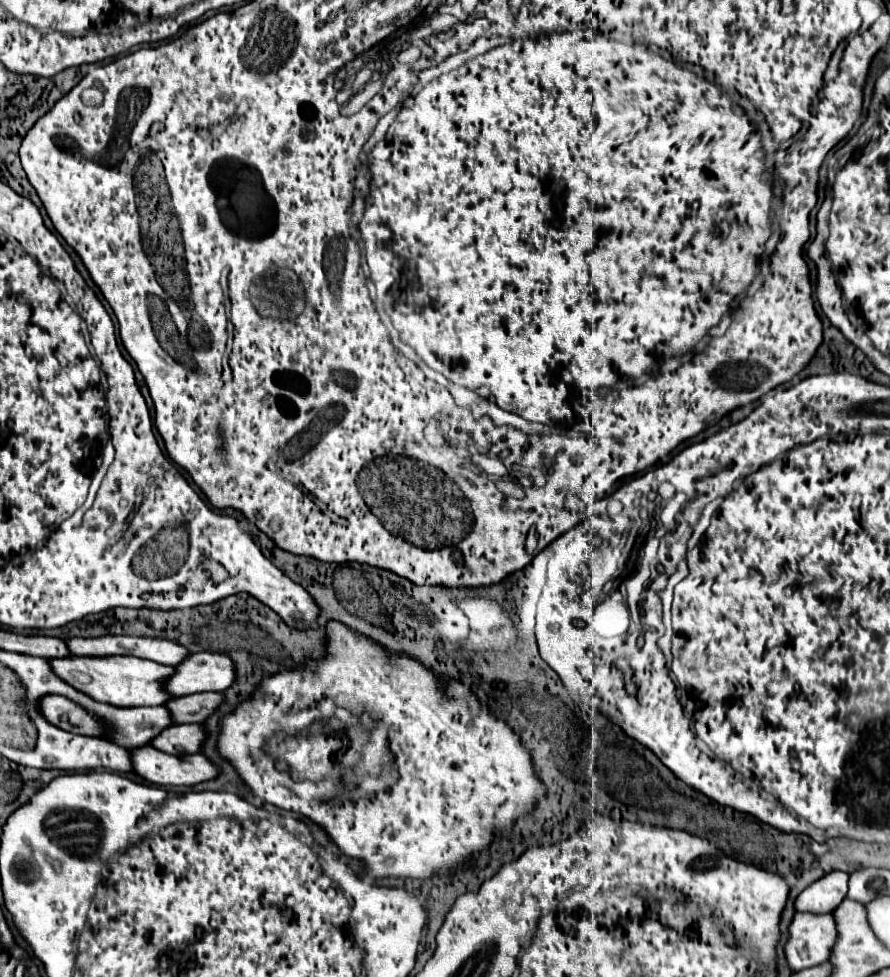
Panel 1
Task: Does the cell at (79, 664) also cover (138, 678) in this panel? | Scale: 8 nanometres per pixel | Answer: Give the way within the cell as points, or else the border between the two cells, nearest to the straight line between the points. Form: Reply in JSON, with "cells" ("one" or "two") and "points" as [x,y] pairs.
{"cells":"one","points":[[110,668]]}

